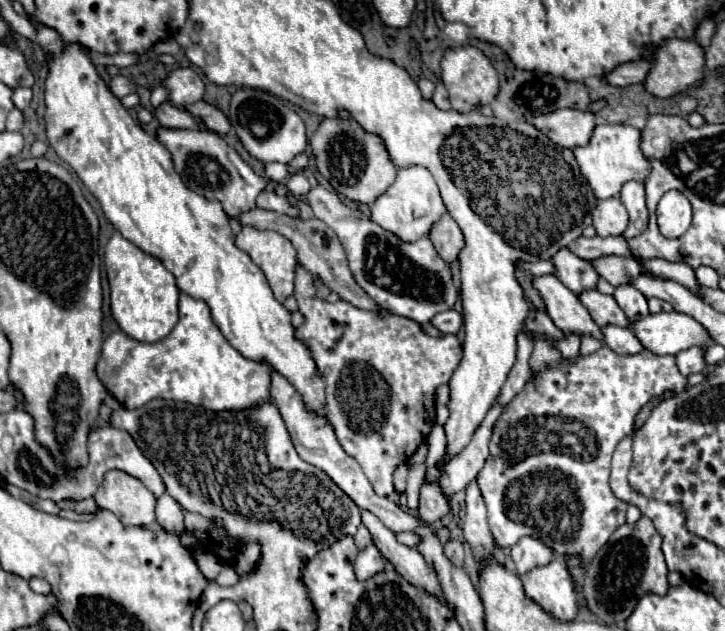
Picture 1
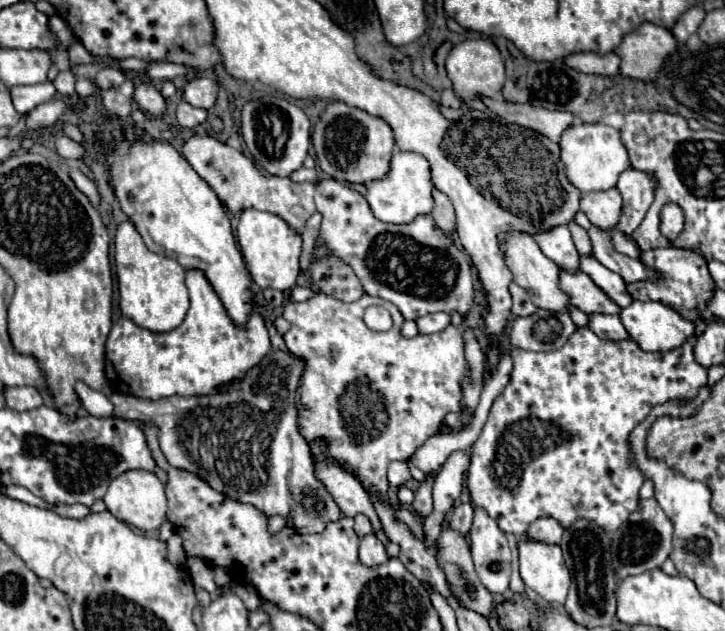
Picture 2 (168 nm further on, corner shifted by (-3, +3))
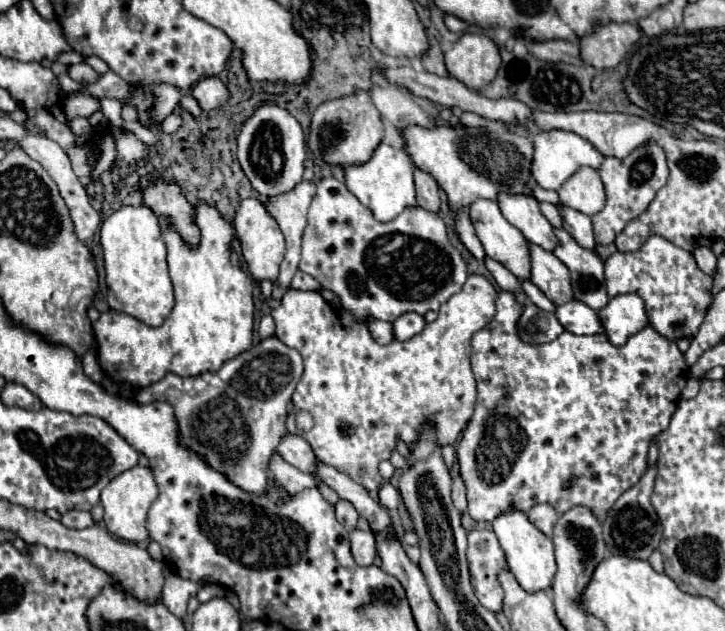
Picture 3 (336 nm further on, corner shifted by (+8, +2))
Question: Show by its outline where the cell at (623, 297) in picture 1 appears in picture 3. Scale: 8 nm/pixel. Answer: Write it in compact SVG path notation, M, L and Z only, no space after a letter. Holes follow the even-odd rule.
M557 228L555 236L559 244L553 254L569 268L575 298L593 310L605 308L609 296L605 292L603 262L593 252L581 248L565 228Z

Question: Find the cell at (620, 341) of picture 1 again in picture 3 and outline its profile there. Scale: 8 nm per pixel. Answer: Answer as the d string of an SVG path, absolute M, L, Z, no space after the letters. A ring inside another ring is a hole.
M567 302L565 306L557 306L555 310L557 320L563 324L565 330L573 334L601 334L605 328L597 316L597 312L583 302Z

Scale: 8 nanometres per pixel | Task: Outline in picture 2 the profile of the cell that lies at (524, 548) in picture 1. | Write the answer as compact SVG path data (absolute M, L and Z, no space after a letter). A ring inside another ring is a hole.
M540 517L528 527L526 537L542 543L560 543L562 533L564 533L564 527L560 525L560 521L556 521L554 517Z

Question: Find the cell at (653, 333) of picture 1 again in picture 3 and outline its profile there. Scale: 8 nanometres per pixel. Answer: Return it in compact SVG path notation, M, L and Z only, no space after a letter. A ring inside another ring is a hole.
M623 294L611 298L609 304L597 312L597 316L605 326L607 338L615 346L623 346L633 334L649 326L645 304L641 302L641 298L637 298L637 294Z

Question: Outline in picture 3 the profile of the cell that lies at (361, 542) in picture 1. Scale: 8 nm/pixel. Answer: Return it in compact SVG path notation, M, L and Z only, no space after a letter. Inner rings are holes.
M341 500L341 502L335 506L335 512L337 512L337 520L345 526L345 530L347 530L347 532L355 530L359 514L357 514L357 510L353 510L353 506L351 506L349 502Z

